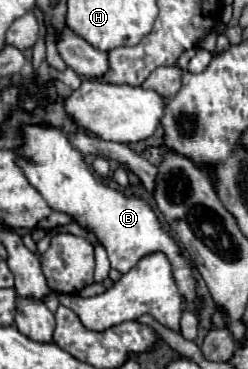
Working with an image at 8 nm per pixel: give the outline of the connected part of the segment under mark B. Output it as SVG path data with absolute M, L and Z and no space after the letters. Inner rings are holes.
M24 126L24 146L18 150L18 154L32 158L32 164L20 160L18 166L22 166L24 174L36 186L36 190L46 198L50 208L56 212L68 212L76 218L80 226L90 228L98 236L100 244L106 248L112 268L126 274L142 256L152 254L154 250L162 250L174 266L174 278L180 286L180 294L188 302L188 310L194 312L194 300L198 296L194 270L190 262L182 256L180 244L174 240L170 232L162 228L158 216L144 200L136 196L132 198L124 196L122 192L104 186L94 176L94 172L90 172L90 168L84 162L84 156L56 128Z

